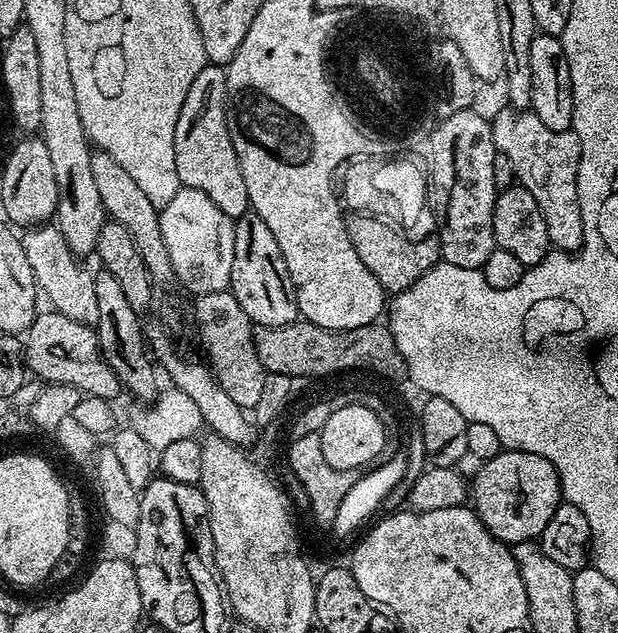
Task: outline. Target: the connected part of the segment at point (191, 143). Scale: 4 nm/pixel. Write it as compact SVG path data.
M205 64L190 85L186 102L182 102L182 114L178 114L178 126L174 126L174 166L178 166L181 185L202 190L222 214L239 218L249 212L246 182L242 182L242 170L232 141L228 74L221 65Z

